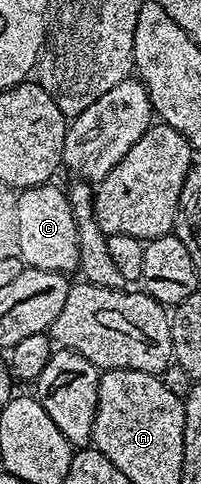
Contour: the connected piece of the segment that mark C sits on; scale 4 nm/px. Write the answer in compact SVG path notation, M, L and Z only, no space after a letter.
M53 182L17 192L17 224L20 229L20 258L28 267L72 273L78 271L80 245L69 194Z

